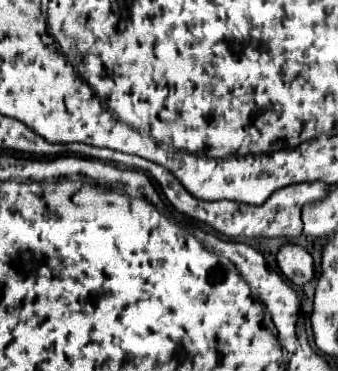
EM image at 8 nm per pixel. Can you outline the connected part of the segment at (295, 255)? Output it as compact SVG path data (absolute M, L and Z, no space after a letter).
M284 244L278 250L278 266L282 274L294 284L306 284L314 276L314 262L310 252L300 244Z

